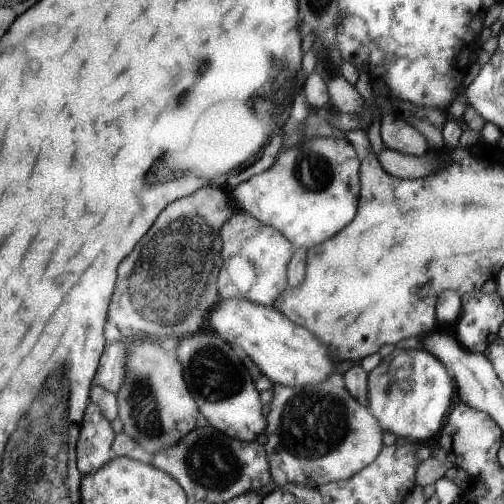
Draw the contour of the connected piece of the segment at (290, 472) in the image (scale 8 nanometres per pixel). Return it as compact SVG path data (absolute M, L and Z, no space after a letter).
M327 379L319 384L295 386L279 385L272 391L274 396L269 403L272 409L268 412L268 442L265 448L269 465L272 466L274 483L280 486L289 483L320 488L336 480L350 479L350 476L357 475L380 455L384 447L384 430L380 422L368 406L361 404L339 380Z

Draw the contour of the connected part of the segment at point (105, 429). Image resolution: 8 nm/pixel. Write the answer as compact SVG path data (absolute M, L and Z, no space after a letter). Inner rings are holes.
M92 401L79 439L79 465L85 475L98 472L113 459L116 439L112 421L106 416L104 409Z

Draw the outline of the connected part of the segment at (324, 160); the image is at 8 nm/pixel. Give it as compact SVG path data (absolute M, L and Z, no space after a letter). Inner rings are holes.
M310 138L282 152L272 168L237 184L231 195L240 211L277 229L296 248L318 247L356 218L361 197L361 162L347 139Z

